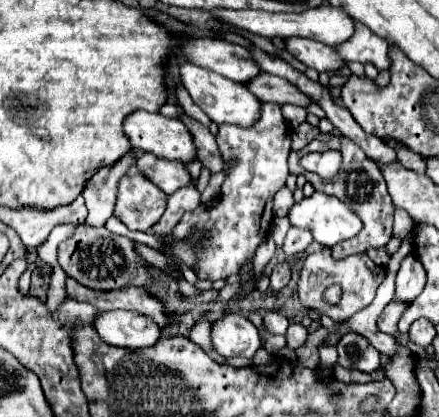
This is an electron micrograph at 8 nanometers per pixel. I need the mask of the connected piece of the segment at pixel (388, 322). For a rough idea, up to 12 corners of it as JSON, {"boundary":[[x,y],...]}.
{"boundary":[[393,303],[377,319],[379,331],[395,337],[403,303]]}

